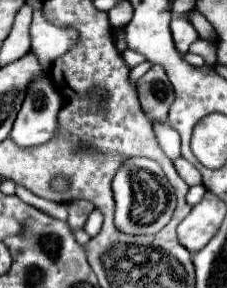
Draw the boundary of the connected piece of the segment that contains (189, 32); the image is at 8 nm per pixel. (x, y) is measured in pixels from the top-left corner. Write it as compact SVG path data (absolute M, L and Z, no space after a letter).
M174 17L170 27L172 27L172 37L174 37L174 43L176 43L178 51L188 53L188 47L198 39L196 29L184 17Z

